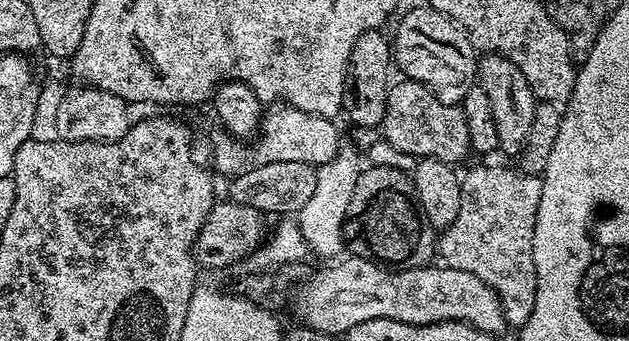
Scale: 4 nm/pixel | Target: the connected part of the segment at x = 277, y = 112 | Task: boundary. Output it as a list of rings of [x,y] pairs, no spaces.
[[[287,106],[269,107],[263,113],[258,135],[251,142],[238,140],[227,134],[213,138],[211,167],[217,173],[220,171],[225,178],[231,178],[246,174],[258,166],[266,166],[266,162],[306,162],[315,165],[328,163],[335,158],[342,143],[340,132],[334,125],[332,120],[310,114],[306,110]]]

